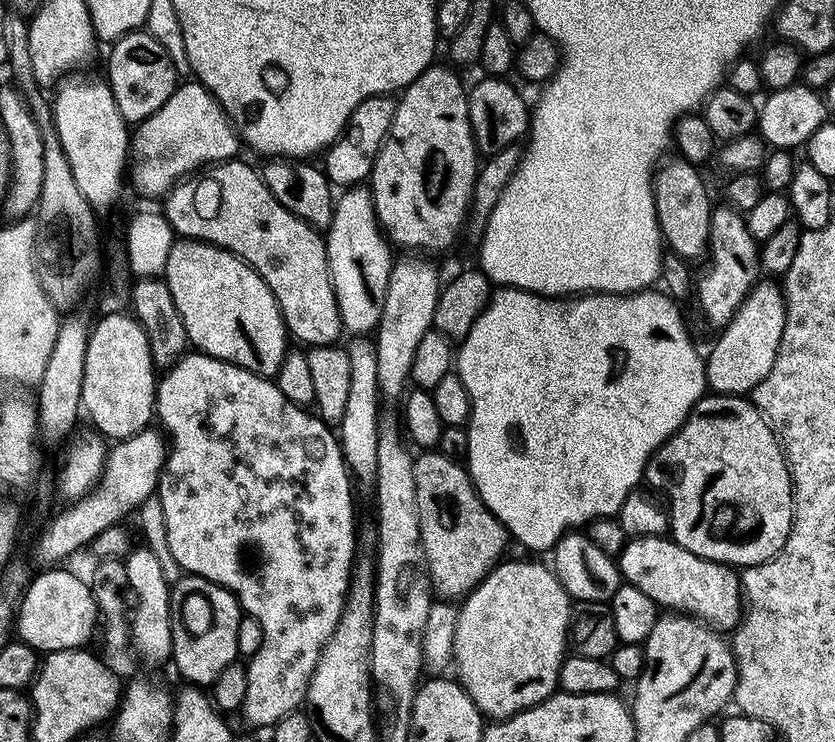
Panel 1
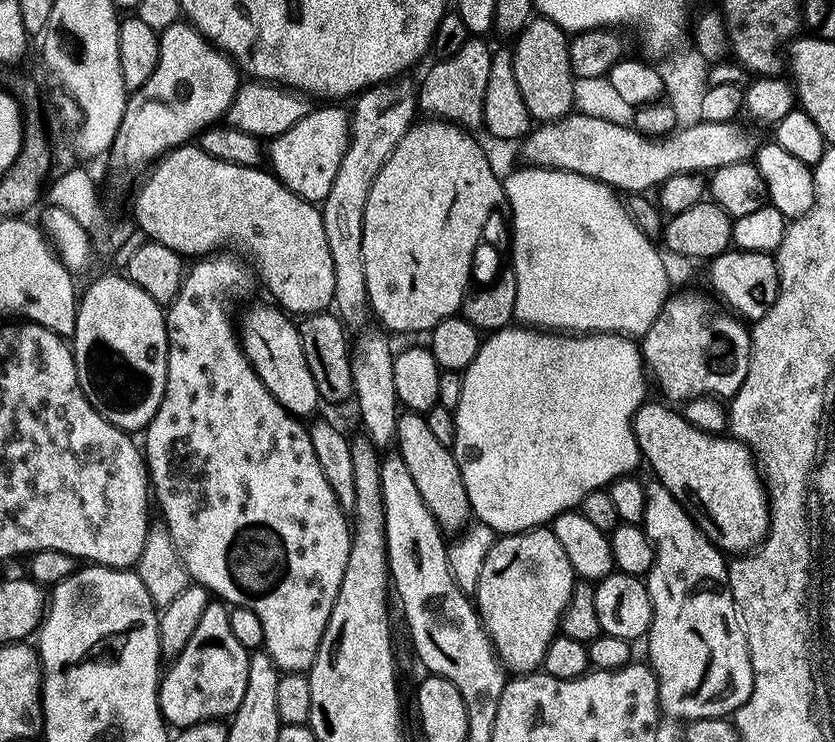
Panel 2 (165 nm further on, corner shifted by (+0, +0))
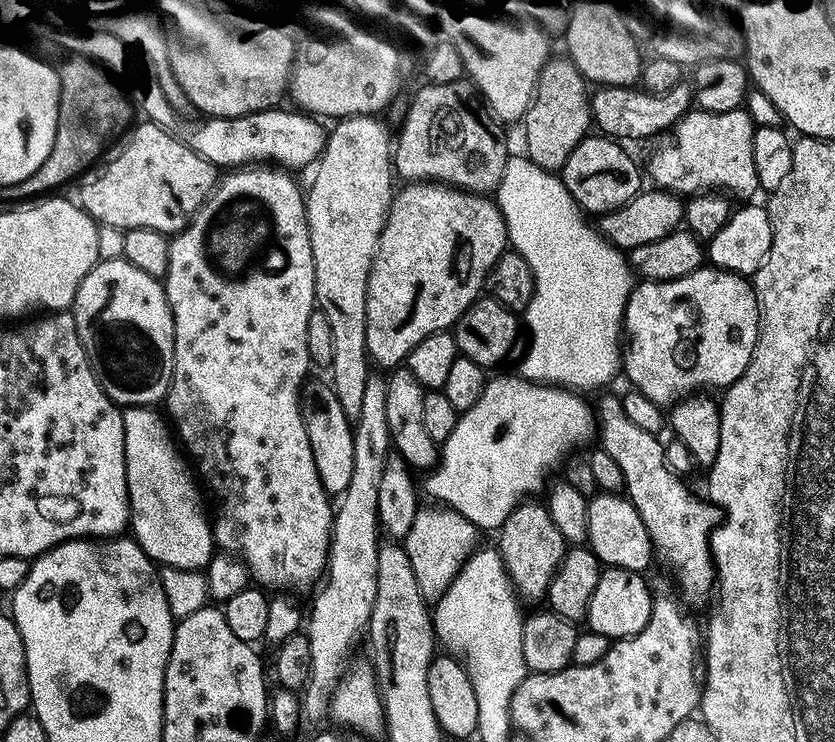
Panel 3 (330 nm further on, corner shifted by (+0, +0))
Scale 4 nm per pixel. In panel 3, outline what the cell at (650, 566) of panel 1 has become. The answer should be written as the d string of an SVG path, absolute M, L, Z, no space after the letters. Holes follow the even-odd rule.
M600 492L588 501L587 547L600 559L601 565L622 570L634 570L641 574L654 561L652 539L632 501L624 494Z

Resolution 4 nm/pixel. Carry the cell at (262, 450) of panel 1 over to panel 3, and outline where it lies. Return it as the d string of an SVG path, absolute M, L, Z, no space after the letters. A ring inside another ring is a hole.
M244 166L239 170L229 171L225 176L228 177L225 180L223 177L205 196L204 203L196 209L196 215L189 220L186 227L175 233L170 240L168 274L162 280L174 318L174 366L166 397L166 416L183 451L190 457L199 479L204 479L209 490L220 499L216 520L214 516L211 521L215 547L243 560L248 567L249 577L265 590L308 588L325 575L328 567L334 504L333 501L328 501L331 500L330 493L324 489L318 478L318 466L314 466L310 438L306 438L304 414L300 410L300 383L308 372L308 327L312 324L312 308L314 312L317 307L314 254L310 246L308 219L304 217L306 196L302 188L300 192L299 186L288 177L291 175L276 166Z

